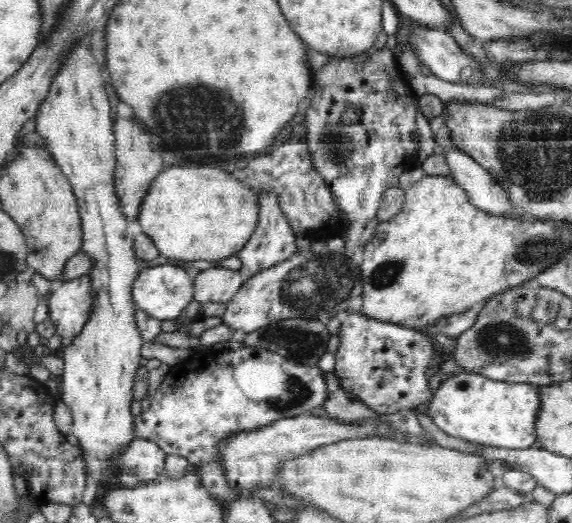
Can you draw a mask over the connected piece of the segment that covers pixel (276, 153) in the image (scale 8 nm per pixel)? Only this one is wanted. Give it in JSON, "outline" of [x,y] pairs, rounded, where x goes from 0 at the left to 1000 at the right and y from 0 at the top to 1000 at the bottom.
{"outline":[[[507,270],[484,281],[476,279],[442,302],[423,329],[421,344],[444,361],[451,377],[458,367],[472,363],[484,371],[488,396],[498,409],[514,451],[533,447],[544,457],[558,453],[568,461],[573,451],[587,451],[598,442],[600,415],[584,388],[580,365],[568,350],[568,340],[545,314],[538,279],[533,279],[531,270]]]}

